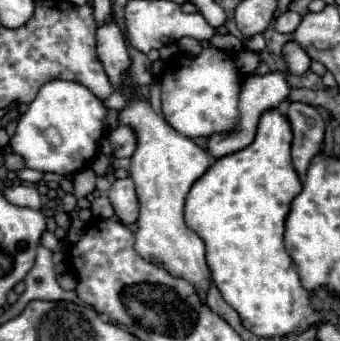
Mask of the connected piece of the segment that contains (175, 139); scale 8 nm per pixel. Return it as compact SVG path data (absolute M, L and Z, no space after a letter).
M132 97L118 113L118 121L134 127L138 135L138 147L130 159L130 177L136 183L140 201L134 245L136 253L144 261L162 265L168 273L174 273L174 277L186 277L186 281L190 281L194 289L198 289L198 293L208 293L212 281L210 267L206 265L206 245L192 229L186 227L182 211L190 187L212 165L210 155L200 149L190 137L184 137L176 129L172 129L160 115L156 115L146 99Z

